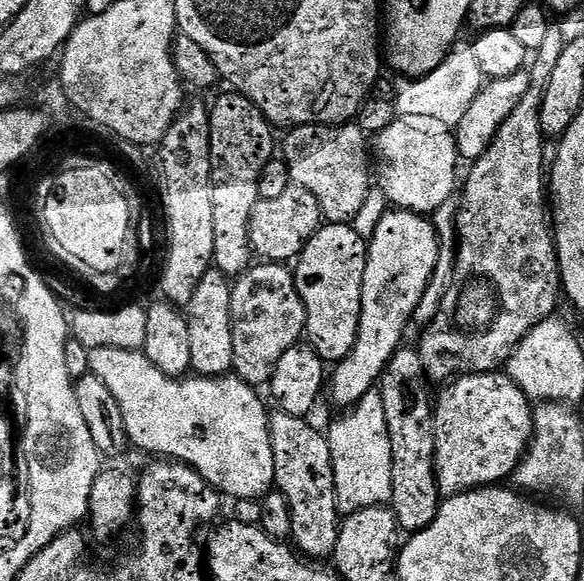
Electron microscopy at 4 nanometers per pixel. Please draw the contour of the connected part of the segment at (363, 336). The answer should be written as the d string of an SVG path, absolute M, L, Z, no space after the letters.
M387 211L380 226L376 226L376 234L368 242L358 340L354 343L348 359L341 365L342 373L338 376L338 400L342 404L348 404L346 406L357 405L366 394L375 391L376 385L385 377L391 358L403 347L405 340L402 339L406 336L406 327L409 326L414 311L417 313L421 309L422 301L431 291L430 279L435 279L438 271L440 245L437 230L426 220L429 219L417 212Z

